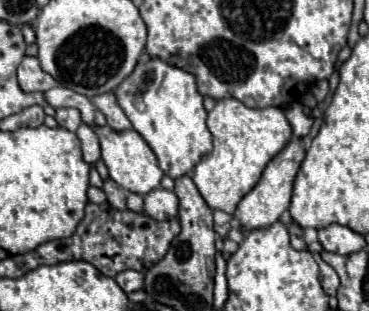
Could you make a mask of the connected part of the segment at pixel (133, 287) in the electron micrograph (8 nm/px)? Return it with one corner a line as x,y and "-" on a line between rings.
124,270
124,272
120,272
120,274
116,276
118,286
120,286
126,294
136,292
136,290
142,290
142,280
144,280
142,274
136,272
136,270

